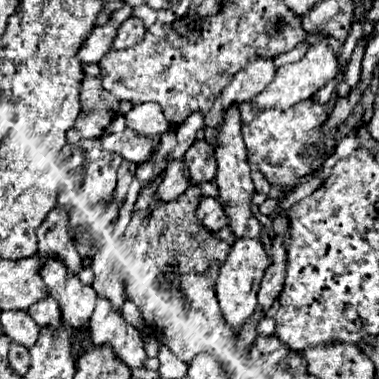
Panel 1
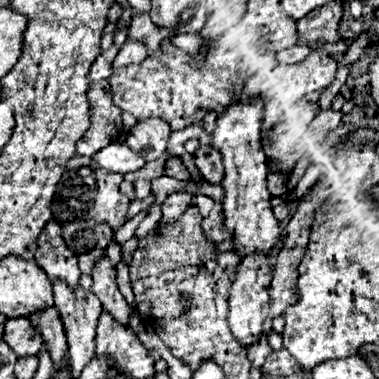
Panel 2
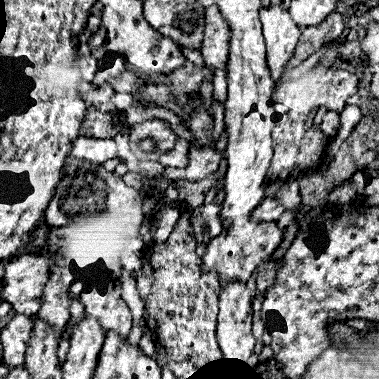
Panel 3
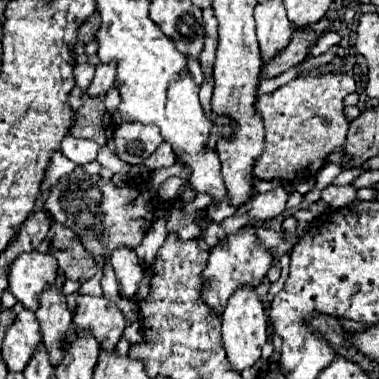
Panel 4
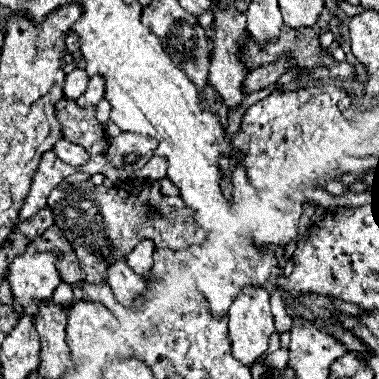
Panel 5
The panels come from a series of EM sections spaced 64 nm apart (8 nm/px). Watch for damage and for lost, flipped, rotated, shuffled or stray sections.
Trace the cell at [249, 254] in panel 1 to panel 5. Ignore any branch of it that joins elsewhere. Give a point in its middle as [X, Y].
[250, 319]

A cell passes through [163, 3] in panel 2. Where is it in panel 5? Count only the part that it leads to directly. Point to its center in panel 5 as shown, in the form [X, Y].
[184, 39]

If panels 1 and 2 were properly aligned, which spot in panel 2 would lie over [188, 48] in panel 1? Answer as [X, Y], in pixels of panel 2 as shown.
[196, 61]

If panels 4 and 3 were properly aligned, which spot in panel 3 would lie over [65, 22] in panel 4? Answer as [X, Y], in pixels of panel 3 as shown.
[63, 11]

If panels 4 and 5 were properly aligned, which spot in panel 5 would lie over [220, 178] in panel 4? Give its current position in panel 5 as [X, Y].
[214, 185]

